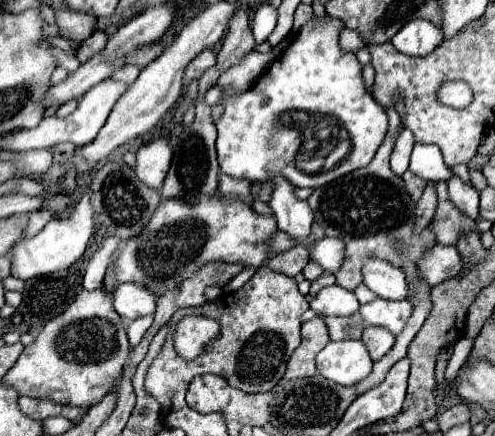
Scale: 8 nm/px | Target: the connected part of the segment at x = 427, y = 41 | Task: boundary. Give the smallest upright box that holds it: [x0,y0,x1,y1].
[394,20,442,56]

